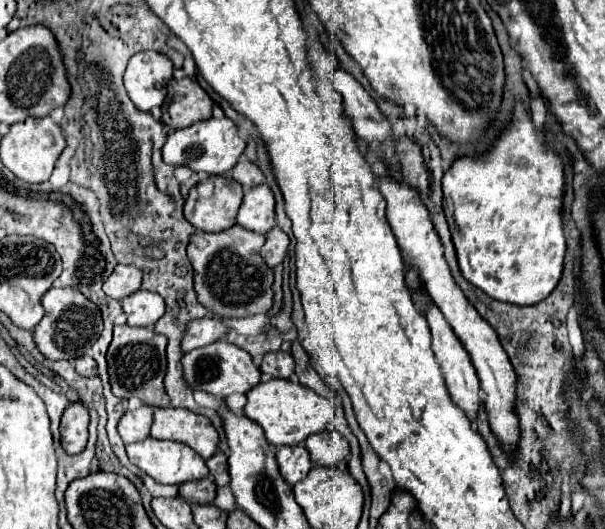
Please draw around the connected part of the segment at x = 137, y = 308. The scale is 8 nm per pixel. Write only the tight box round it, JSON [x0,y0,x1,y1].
[121,290,165,328]

